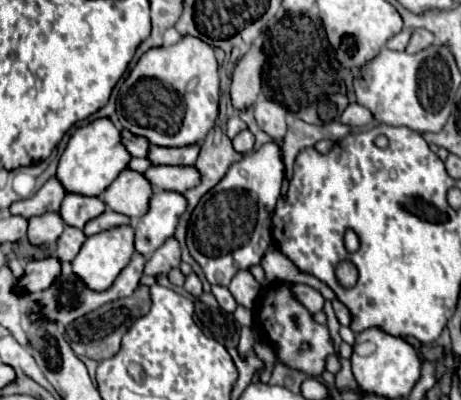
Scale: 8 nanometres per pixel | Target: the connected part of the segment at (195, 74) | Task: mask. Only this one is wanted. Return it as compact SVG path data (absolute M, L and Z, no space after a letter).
M189 35L171 47L157 47L145 51L119 89L119 107L117 107L119 123L125 129L133 131L135 135L147 137L151 145L183 147L183 145L193 145L197 141L203 141L207 131L213 127L217 119L217 103L219 103L217 67L219 65L213 47Z

